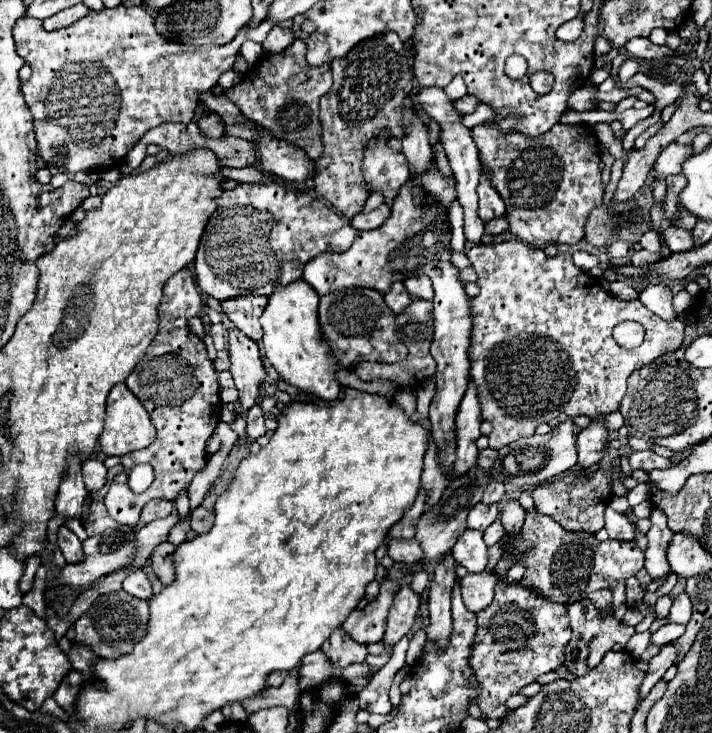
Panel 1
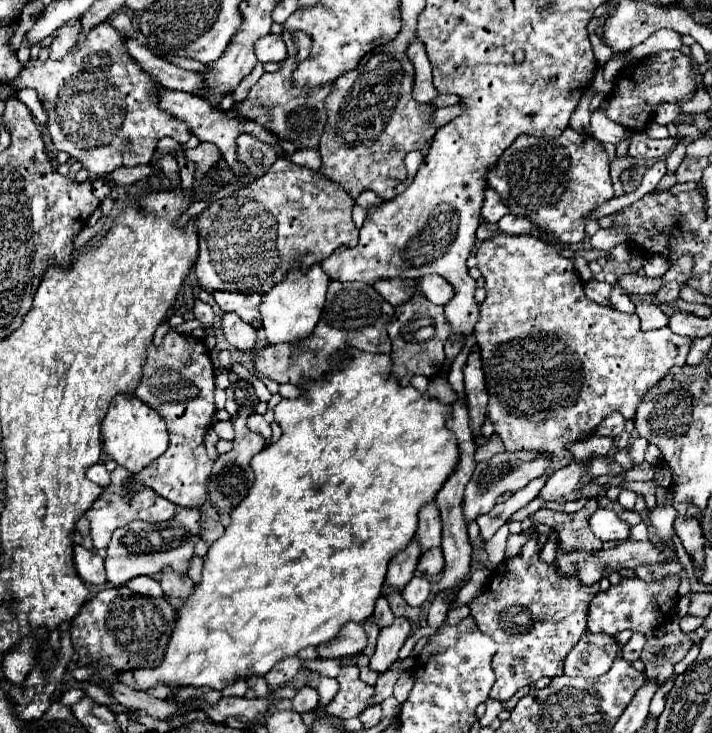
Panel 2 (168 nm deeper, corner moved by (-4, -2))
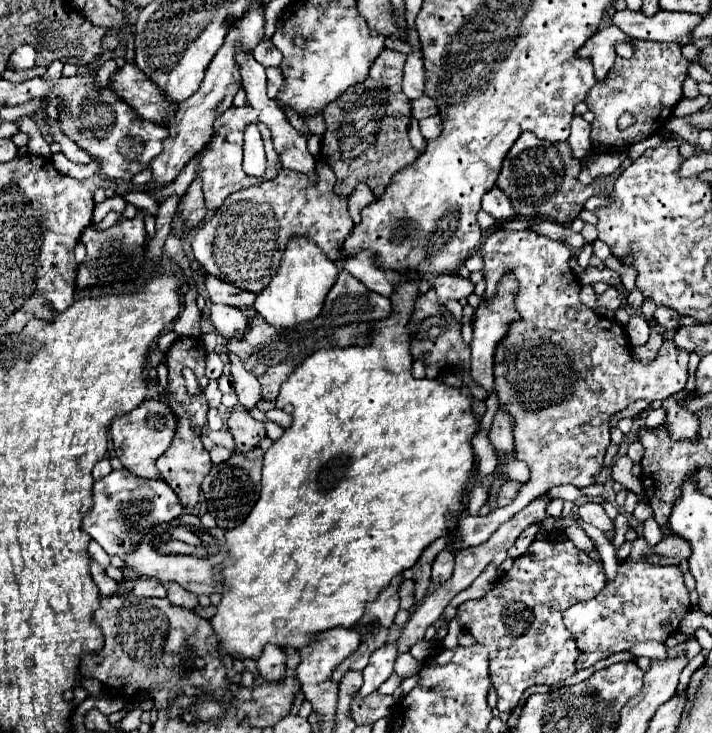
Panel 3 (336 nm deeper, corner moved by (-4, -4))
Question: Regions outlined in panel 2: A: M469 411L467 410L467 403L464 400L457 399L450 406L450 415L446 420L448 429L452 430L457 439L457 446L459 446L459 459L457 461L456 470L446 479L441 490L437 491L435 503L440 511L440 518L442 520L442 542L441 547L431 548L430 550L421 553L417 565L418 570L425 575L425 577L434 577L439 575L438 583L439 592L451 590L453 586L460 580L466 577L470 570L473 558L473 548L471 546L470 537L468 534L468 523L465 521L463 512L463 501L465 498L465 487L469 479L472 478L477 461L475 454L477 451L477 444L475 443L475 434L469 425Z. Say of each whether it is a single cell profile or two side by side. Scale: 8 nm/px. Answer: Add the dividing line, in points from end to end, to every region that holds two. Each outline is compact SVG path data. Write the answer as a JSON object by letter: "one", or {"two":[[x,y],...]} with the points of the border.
{"A":{"two":[[441,547],[444,564],[439,575]]}}

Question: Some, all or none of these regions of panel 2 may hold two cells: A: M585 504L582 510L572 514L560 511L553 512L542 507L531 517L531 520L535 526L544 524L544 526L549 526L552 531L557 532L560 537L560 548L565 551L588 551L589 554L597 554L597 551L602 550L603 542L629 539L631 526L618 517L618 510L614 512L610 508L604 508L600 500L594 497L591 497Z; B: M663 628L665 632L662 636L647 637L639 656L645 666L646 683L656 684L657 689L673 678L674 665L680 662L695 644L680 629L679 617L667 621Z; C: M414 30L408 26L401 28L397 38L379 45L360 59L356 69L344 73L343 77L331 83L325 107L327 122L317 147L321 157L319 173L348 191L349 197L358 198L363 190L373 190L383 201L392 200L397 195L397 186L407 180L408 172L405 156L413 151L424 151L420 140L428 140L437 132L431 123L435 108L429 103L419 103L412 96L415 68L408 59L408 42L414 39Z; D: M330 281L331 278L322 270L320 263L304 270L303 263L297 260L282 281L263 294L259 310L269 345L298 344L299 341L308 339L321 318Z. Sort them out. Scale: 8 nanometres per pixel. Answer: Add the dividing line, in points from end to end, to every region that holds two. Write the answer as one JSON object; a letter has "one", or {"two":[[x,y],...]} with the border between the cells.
{"A":{"two":[[601,505],[589,516],[588,522],[591,531],[602,542]]},"B":"one","C":"one","D":"one"}

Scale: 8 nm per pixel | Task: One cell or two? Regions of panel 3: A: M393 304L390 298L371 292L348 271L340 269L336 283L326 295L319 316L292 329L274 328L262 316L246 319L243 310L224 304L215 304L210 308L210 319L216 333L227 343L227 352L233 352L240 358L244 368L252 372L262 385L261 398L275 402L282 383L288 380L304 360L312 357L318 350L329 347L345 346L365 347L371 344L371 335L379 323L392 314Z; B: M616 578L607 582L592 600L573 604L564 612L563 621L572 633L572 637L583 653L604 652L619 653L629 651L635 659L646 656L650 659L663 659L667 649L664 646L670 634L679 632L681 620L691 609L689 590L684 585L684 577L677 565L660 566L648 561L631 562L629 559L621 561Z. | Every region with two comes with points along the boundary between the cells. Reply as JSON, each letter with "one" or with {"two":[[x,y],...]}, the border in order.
{"A":{"two":[[249,320],[246,331],[238,338],[230,338],[227,341]]},"B":{"two":[[662,642],[651,639],[637,641],[629,651]]}}

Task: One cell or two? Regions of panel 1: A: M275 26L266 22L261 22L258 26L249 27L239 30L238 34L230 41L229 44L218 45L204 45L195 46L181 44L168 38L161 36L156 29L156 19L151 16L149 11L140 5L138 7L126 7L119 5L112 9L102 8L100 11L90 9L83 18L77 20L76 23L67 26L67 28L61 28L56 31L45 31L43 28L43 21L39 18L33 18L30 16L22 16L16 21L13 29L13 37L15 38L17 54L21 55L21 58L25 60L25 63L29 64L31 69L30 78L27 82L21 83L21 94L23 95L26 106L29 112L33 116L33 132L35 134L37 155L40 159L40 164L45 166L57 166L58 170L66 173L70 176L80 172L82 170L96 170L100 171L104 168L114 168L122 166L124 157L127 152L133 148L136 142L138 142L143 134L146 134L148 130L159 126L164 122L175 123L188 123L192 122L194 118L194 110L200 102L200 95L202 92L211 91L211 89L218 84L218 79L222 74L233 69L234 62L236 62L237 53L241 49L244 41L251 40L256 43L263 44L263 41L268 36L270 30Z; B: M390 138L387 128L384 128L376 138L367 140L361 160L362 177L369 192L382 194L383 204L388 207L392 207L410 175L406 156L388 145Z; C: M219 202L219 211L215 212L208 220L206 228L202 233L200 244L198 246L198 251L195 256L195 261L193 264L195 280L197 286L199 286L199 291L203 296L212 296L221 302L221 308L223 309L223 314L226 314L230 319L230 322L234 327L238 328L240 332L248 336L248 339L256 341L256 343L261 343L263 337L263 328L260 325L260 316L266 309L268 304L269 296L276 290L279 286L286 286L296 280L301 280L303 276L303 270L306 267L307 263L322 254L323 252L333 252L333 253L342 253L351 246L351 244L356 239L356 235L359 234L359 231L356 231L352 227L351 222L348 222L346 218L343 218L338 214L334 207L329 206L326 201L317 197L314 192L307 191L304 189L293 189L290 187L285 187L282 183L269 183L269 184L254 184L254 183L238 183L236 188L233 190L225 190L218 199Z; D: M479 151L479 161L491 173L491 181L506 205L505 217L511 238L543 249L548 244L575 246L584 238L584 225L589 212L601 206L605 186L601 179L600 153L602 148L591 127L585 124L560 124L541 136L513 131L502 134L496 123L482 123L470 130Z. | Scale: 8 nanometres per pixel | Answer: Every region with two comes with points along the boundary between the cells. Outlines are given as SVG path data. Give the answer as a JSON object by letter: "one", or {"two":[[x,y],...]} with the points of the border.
{"A":"one","B":"one","C":{"two":[[268,297],[261,294],[238,295],[224,299],[221,303]]},"D":"one"}

